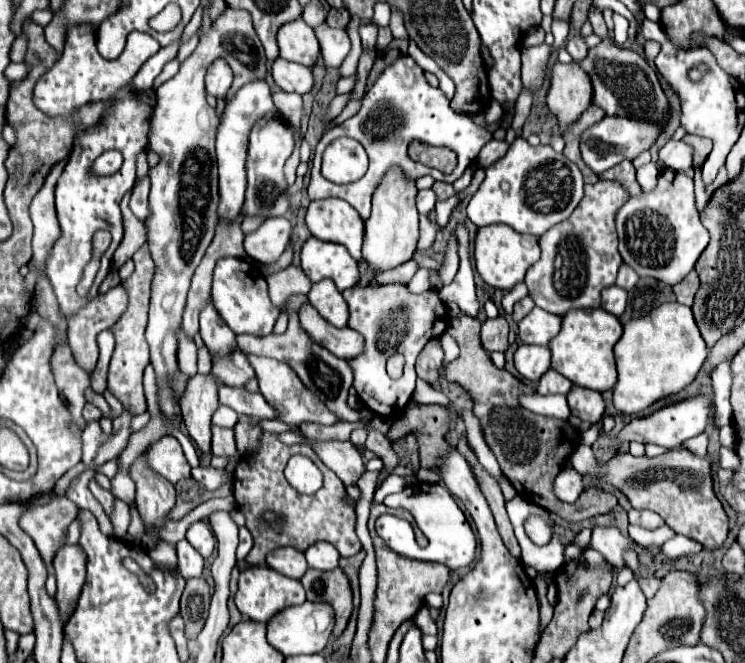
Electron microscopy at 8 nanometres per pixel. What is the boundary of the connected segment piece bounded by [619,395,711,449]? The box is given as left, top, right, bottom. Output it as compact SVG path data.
M697 395L697 397L685 399L681 403L663 407L649 417L633 419L631 423L625 425L625 429L621 431L619 437L621 437L621 441L639 441L643 445L653 443L653 445L663 445L667 449L675 449L675 447L681 447L681 443L685 439L703 433L709 423L711 423L711 401L707 399L707 395Z

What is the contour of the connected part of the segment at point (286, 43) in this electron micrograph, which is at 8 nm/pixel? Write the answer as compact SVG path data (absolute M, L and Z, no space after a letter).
M303 19L285 23L277 33L277 43L279 57L301 63L305 67L311 67L319 55L319 41L315 31Z

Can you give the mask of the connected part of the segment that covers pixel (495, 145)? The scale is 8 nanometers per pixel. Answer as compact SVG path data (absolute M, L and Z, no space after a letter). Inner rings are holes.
M491 139L480 151L477 157L477 165L480 168L486 169L495 161L500 159L508 151L509 145L506 141Z

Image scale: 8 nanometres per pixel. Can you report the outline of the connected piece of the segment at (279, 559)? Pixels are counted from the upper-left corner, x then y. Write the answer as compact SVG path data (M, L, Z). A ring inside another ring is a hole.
M281 547L281 549L271 551L267 555L267 565L271 569L275 569L277 573L291 577L291 579L301 579L303 573L307 571L305 553L293 549L293 547Z

